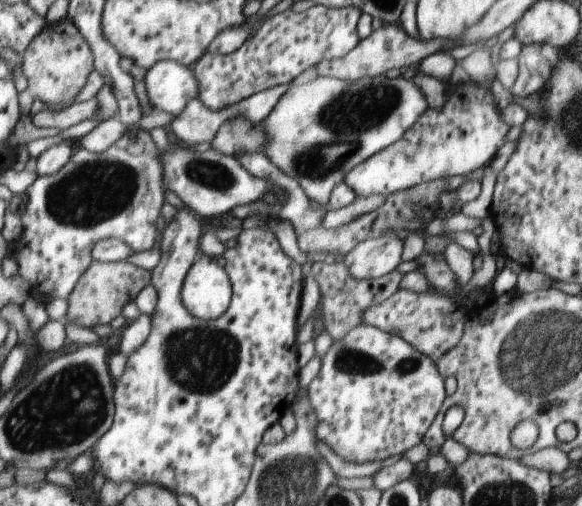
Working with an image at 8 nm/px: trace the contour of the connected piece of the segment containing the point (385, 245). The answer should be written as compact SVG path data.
M393 234L364 240L343 258L343 263L357 280L381 278L394 271L402 261L403 242Z

